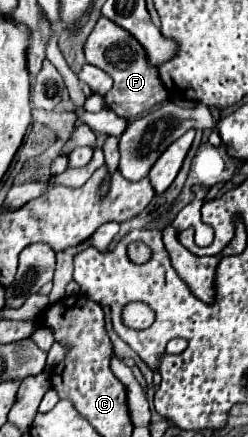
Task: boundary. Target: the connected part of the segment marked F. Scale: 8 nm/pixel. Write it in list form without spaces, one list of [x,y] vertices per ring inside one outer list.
[[[100,17],[92,33],[88,35],[84,43],[84,55],[86,63],[104,69],[114,79],[114,87],[106,93],[106,105],[124,119],[134,119],[136,115],[152,109],[154,105],[168,99],[168,91],[162,85],[162,79],[158,77],[156,69],[148,65],[146,51],[130,33],[126,33],[122,27],[112,23],[106,17]]]

